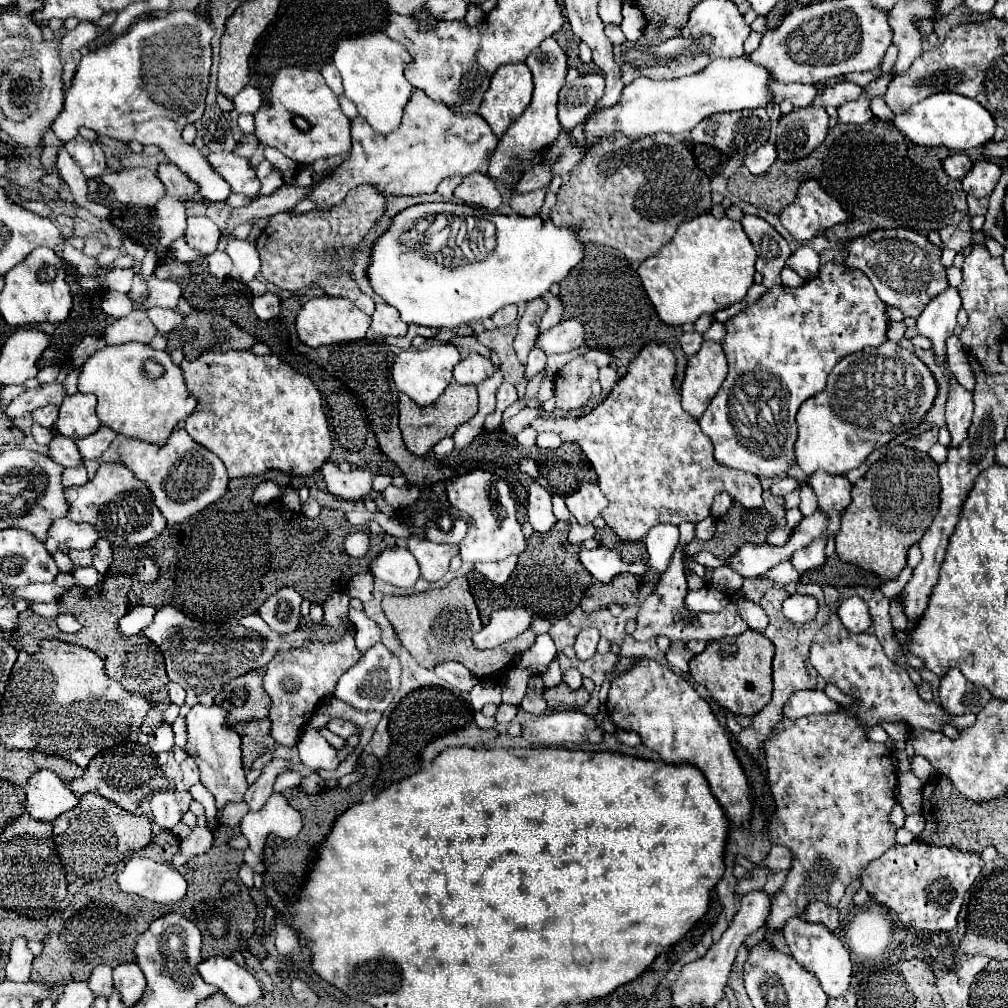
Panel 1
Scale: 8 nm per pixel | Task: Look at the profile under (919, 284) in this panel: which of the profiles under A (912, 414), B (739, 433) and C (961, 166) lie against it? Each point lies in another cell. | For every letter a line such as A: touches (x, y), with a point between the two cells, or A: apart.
A: apart
B: touches (869, 280)
C: apart

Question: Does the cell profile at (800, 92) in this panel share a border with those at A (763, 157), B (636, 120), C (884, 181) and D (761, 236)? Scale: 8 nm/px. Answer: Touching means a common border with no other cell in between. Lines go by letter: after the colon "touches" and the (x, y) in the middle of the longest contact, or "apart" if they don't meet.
A: apart
B: touches (771, 91)
C: apart
D: apart

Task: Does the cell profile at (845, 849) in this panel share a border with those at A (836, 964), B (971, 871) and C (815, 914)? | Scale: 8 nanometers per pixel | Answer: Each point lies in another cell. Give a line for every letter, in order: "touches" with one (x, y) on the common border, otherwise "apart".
A: touches (789, 919)
B: touches (876, 858)
C: touches (818, 901)

